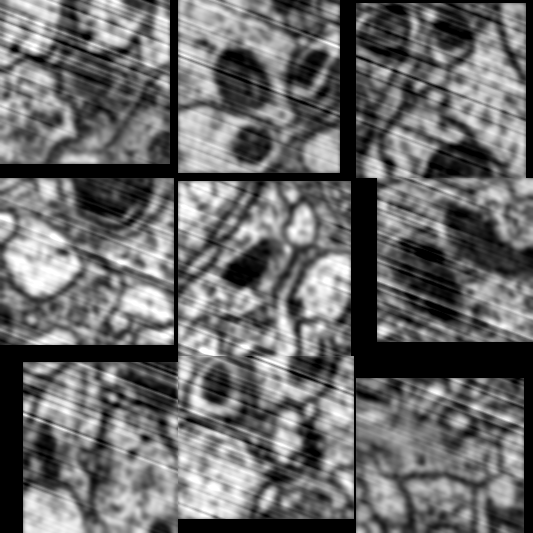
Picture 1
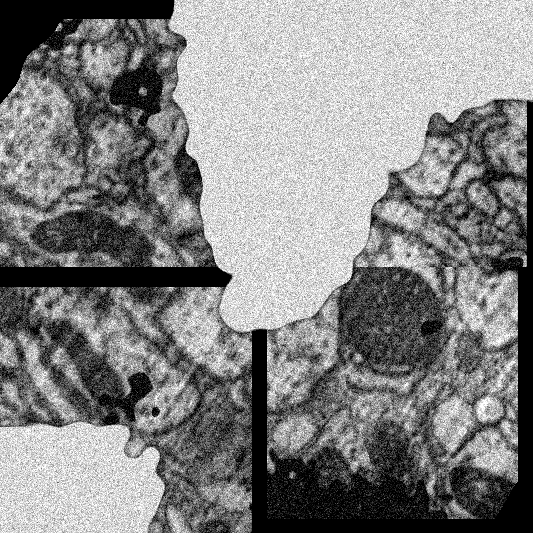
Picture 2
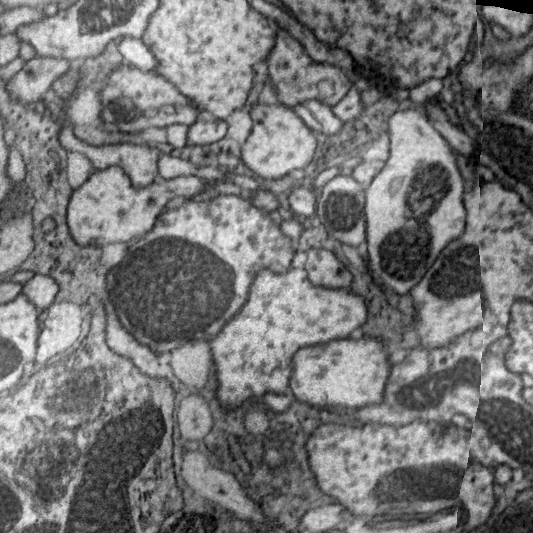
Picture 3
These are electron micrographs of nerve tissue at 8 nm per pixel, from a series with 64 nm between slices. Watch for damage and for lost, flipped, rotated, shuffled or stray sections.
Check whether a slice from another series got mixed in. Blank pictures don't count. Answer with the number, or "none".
none

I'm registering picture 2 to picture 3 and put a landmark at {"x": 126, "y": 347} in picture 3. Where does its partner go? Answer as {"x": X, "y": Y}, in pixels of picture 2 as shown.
{"x": 387, "y": 395}

